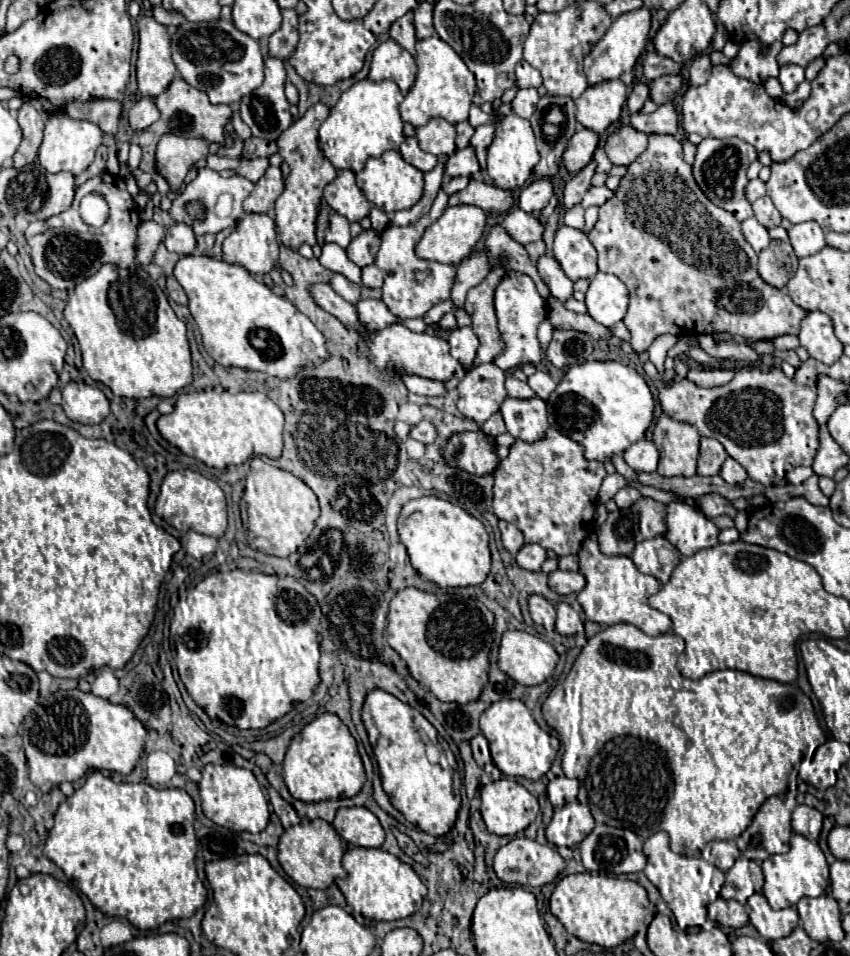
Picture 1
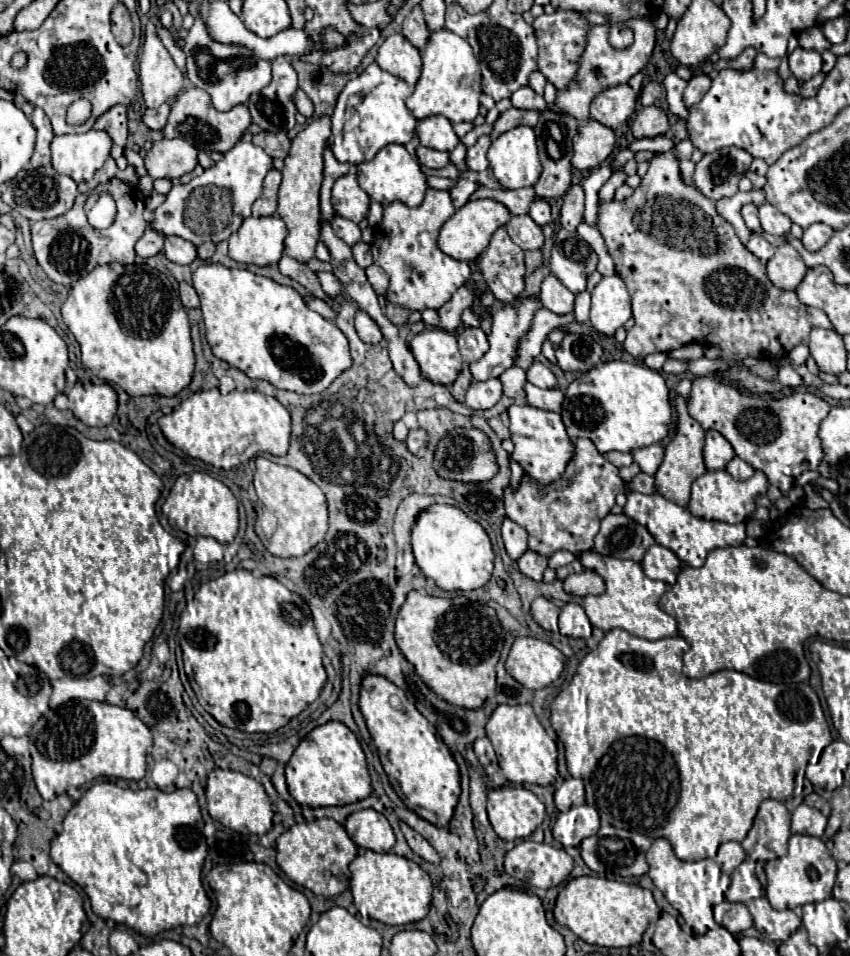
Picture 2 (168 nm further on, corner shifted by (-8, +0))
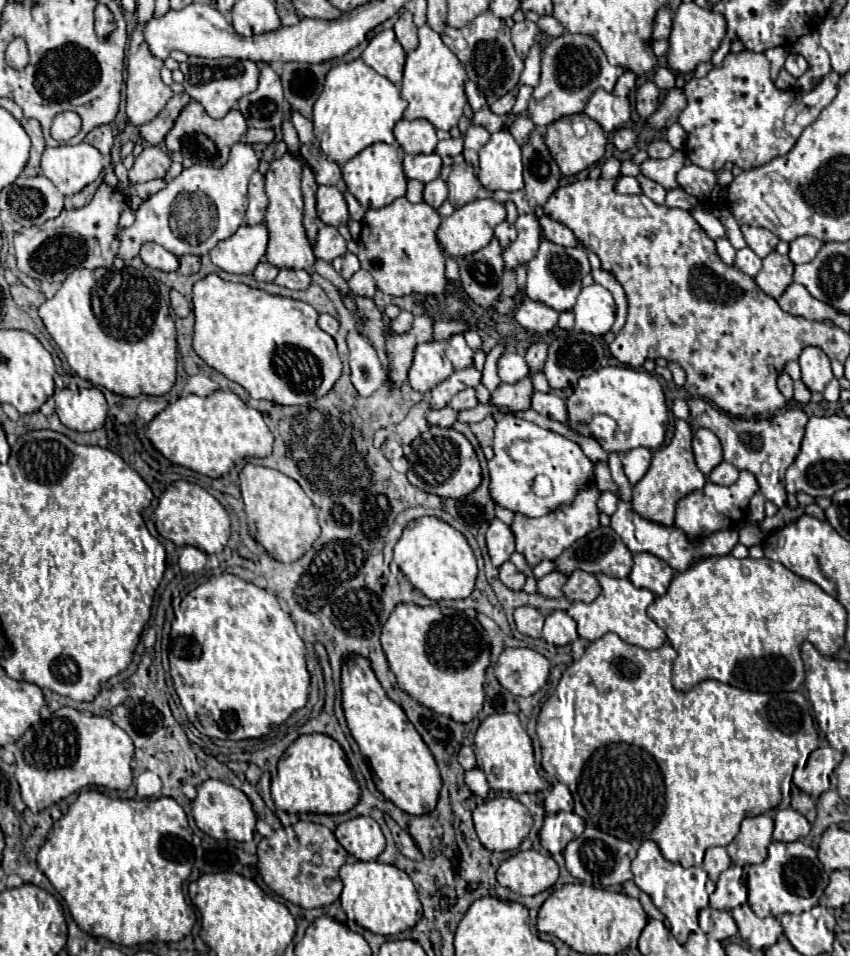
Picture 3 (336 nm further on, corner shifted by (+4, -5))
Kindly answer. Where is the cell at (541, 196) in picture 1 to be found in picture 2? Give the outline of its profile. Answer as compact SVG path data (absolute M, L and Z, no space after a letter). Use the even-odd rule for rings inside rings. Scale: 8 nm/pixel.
M536 198L530 206L530 218L538 224L538 226L546 226L552 224L552 216L550 216L550 204L546 200Z

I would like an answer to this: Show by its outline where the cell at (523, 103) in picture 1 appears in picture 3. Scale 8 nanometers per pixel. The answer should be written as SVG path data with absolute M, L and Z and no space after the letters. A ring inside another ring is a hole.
M512 89L512 91L510 91L510 93L506 93L504 97L500 97L496 103L492 103L492 105L490 105L490 109L492 109L496 115L500 115L500 117L508 115L508 113L512 111L514 103L516 103L516 95L518 95L518 89Z

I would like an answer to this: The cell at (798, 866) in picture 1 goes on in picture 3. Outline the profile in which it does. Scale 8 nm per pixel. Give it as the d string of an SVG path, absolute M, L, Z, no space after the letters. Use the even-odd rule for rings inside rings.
M772 841L768 847L768 859L760 865L752 865L748 871L748 903L758 917L780 917L784 913L804 913L820 903L820 897L828 885L828 873L816 857L816 851L802 843Z

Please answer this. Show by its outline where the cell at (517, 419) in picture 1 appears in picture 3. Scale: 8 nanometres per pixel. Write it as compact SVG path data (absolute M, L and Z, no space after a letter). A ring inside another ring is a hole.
M516 415L498 419L494 429L494 459L488 461L488 469L494 503L528 517L542 517L560 503L570 503L576 491L594 479L594 465L578 443Z

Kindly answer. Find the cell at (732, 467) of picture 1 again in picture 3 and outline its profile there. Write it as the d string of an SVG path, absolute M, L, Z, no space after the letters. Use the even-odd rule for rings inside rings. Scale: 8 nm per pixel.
M722 461L718 467L712 469L710 473L710 481L718 483L718 485L732 485L738 479L738 469L732 467L730 463Z

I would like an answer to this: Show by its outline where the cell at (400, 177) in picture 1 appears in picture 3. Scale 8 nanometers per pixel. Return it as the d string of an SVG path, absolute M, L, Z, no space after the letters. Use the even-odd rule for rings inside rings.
M374 143L370 147L366 147L364 151L360 151L354 159L350 159L342 167L342 177L346 181L348 191L360 201L360 205L364 209L384 207L384 205L392 203L394 199L406 195L406 181L408 179L402 169L402 155L396 147L392 147L388 143Z

